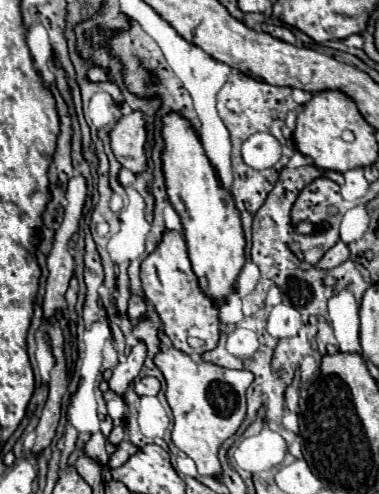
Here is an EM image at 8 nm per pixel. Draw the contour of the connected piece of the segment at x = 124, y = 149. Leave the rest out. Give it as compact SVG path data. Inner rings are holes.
M132 112L128 116L122 116L110 132L110 144L118 162L136 174L148 168L146 150L144 150L146 138L148 132L144 126L142 112Z

